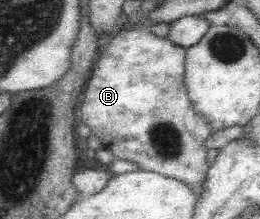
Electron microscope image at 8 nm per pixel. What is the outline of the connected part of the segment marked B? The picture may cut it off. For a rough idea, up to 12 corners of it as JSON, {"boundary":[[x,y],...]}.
{"boundary":[[118,30],[81,122],[115,159],[197,197],[213,134],[186,49]]}

